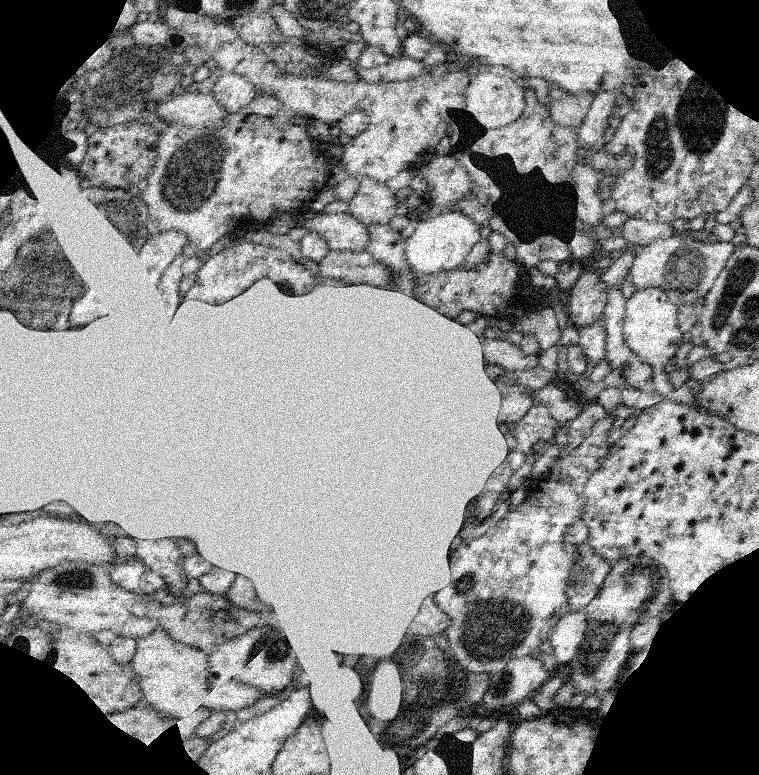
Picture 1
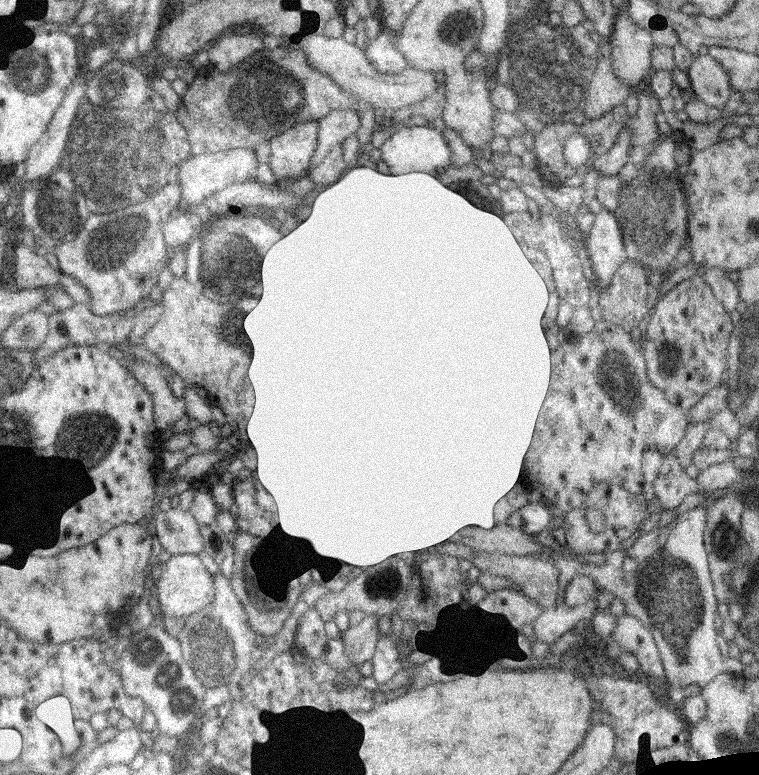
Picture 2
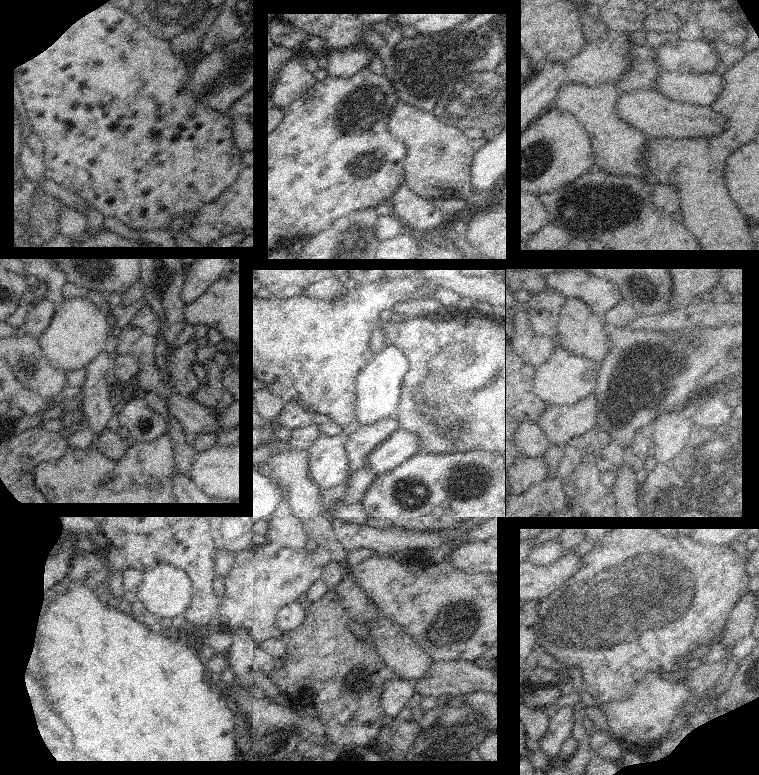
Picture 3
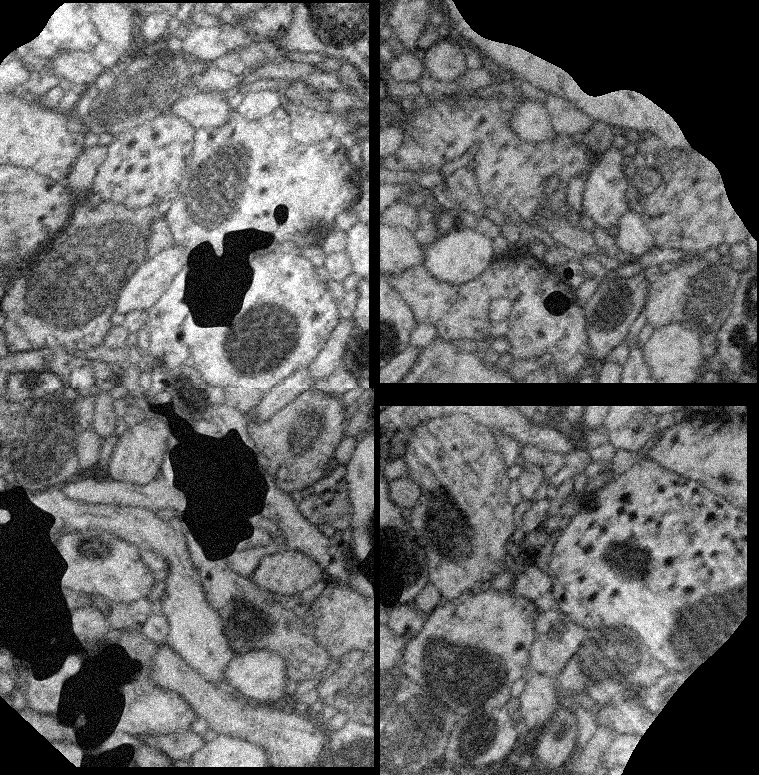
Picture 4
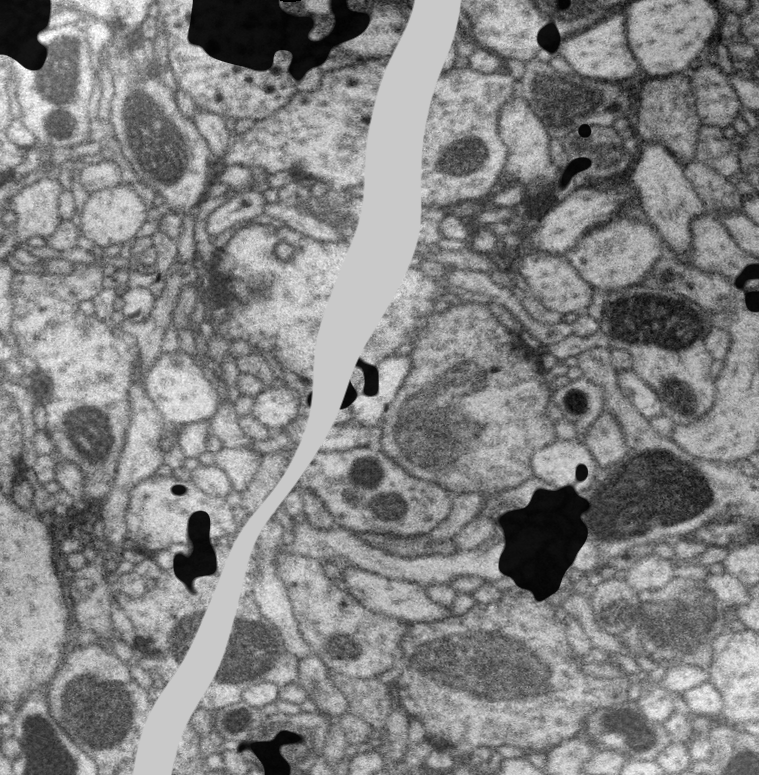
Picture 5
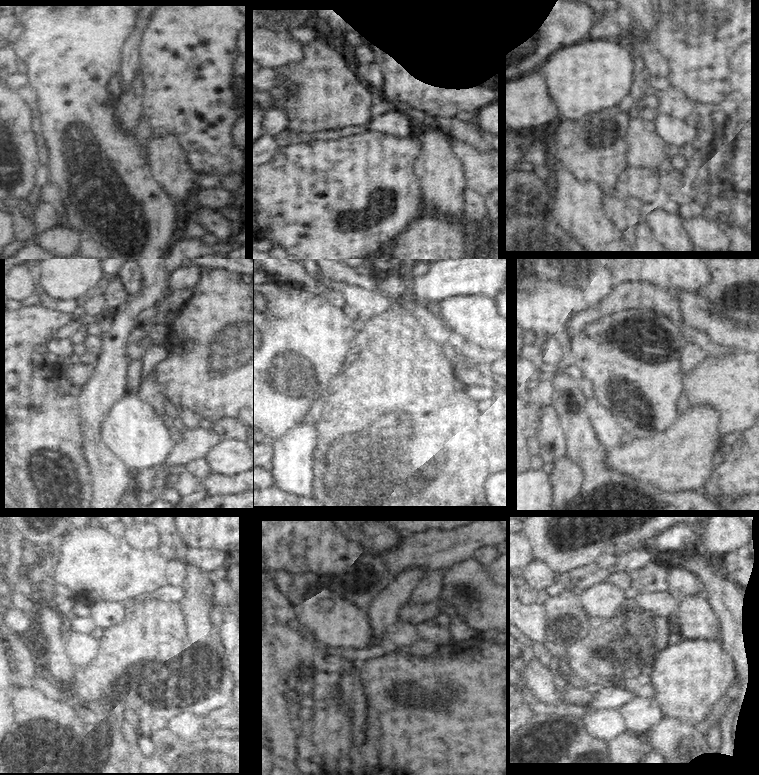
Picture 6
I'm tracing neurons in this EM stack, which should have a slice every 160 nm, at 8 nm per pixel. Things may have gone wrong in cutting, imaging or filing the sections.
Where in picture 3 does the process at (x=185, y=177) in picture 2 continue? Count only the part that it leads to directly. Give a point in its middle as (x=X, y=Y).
(x=438, y=165)

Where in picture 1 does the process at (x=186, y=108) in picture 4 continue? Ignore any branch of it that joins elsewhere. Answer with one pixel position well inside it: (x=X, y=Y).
(x=190, y=107)

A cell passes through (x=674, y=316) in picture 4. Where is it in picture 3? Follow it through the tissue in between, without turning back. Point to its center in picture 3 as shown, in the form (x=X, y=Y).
(x=35, y=372)

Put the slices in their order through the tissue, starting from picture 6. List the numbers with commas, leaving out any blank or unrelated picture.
6, 5, 3, 1, 4, 2

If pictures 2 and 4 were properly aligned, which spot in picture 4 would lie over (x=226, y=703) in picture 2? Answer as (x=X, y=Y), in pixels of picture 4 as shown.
(x=731, y=252)

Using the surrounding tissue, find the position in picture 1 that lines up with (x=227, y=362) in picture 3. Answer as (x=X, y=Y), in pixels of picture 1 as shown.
(x=493, y=339)

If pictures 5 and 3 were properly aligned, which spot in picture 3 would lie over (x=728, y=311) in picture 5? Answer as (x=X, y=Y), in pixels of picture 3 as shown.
(x=667, y=159)

